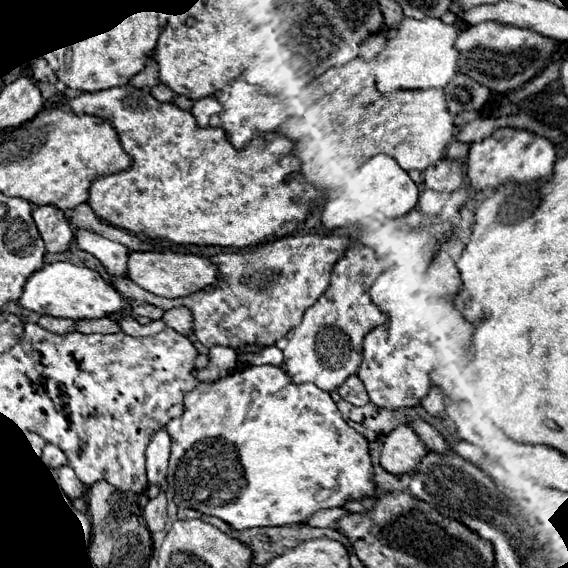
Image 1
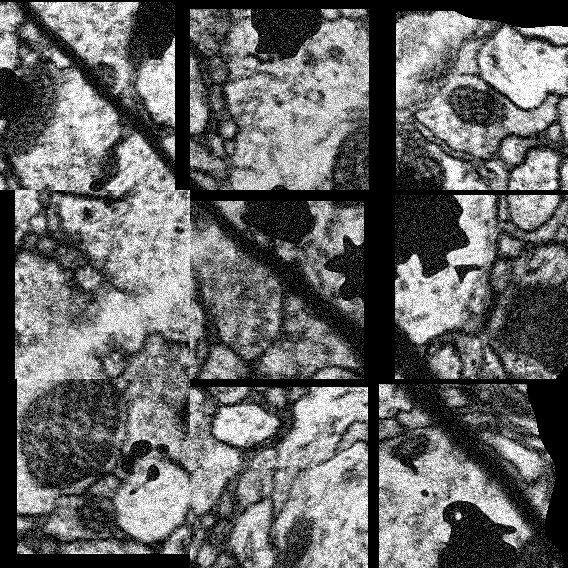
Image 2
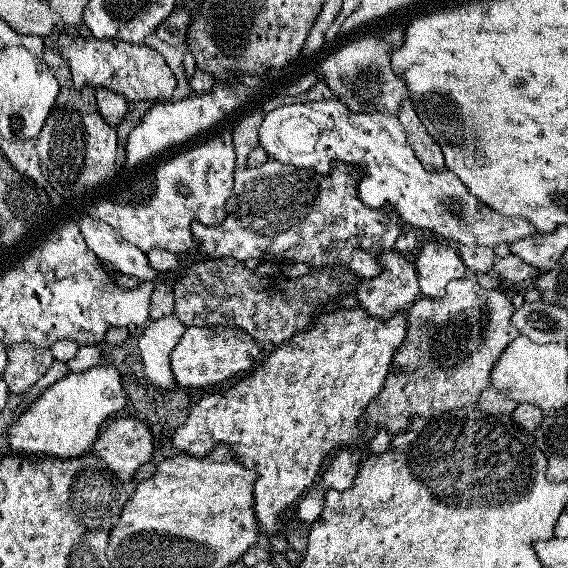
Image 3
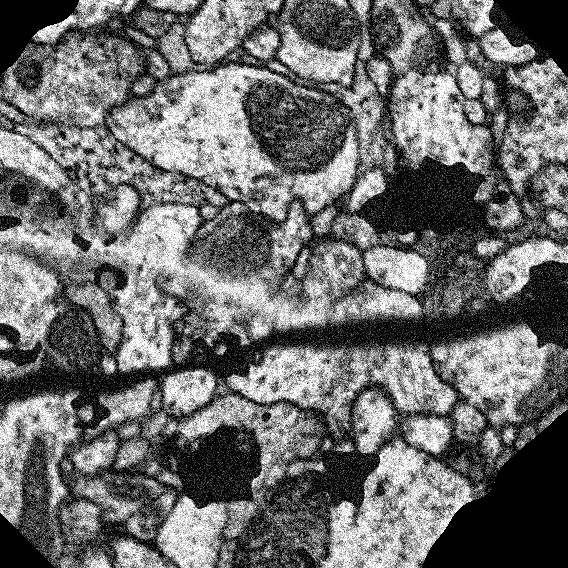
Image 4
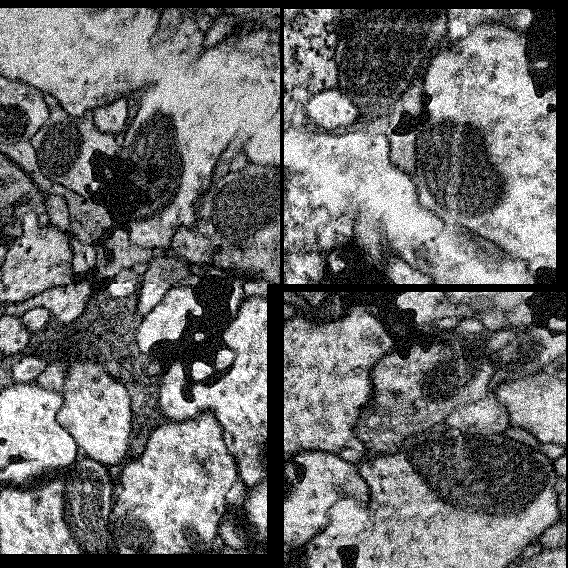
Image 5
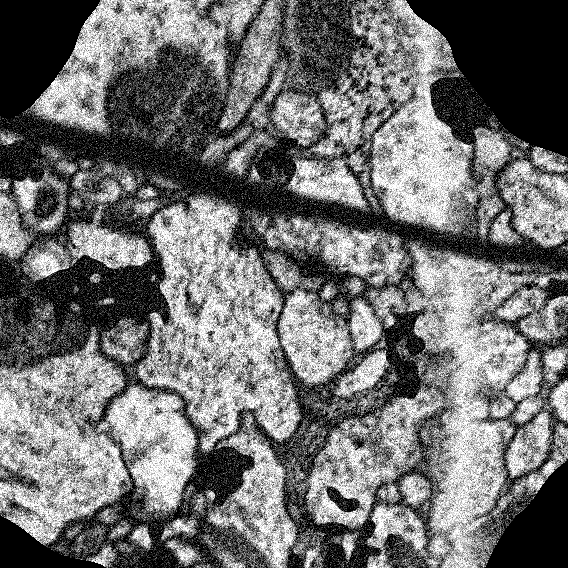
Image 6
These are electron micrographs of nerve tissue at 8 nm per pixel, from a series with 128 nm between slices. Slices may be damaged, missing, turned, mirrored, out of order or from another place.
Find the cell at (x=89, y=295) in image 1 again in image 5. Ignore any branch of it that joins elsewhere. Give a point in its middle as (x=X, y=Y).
(x=25, y=435)

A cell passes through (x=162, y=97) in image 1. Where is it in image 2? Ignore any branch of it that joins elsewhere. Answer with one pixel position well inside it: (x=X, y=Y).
(x=46, y=246)

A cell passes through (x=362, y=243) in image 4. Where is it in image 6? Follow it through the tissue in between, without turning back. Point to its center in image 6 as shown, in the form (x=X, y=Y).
(x=388, y=304)

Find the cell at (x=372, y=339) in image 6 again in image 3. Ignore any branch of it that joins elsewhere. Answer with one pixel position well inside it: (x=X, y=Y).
(x=156, y=340)

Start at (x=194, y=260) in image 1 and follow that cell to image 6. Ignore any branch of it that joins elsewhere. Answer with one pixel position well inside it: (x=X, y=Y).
(x=316, y=343)

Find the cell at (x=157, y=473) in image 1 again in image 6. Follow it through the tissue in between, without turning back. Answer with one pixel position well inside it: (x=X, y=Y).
(x=367, y=376)

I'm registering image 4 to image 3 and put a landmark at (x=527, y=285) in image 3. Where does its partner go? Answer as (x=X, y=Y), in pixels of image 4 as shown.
(x=136, y=461)

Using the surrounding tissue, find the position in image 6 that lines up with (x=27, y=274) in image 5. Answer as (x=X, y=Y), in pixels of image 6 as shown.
(x=497, y=373)

